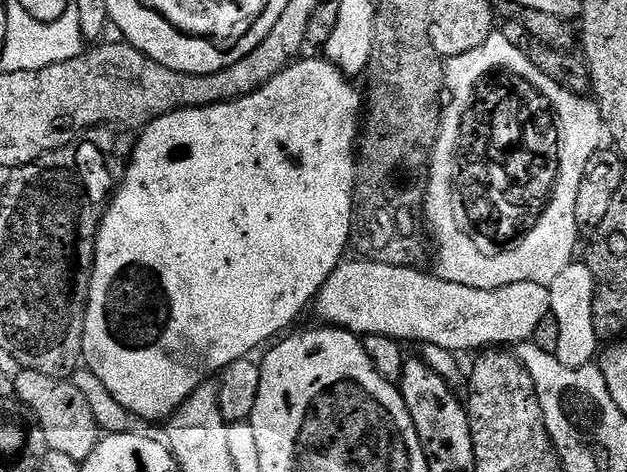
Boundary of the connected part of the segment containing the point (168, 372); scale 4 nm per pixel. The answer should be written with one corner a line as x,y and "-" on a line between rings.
301,57
296,62
291,63
278,77
274,77
266,85
259,87
252,95
235,99
229,103
219,103
213,107
187,107
185,111
175,111
169,115
164,115
161,119
155,119
154,122
143,128
141,135
144,136
137,141
136,152
133,153
132,160
128,163
128,172
122,175
122,182
111,196
108,210
104,212
104,219
100,223
100,232
96,238
96,260
92,270
92,288
88,294
86,325
84,326
84,357
82,360
83,366
87,370
92,371
99,381
102,381
102,384
110,391
111,397
114,397
114,400
118,401
119,405
125,407
129,416
136,418
137,415
140,419
167,420
168,416
173,415
204,383
209,382
213,377
219,376
220,372
225,371
234,361
249,358
253,353
256,353
252,351
258,350
260,346
263,348
269,341
275,340
281,333
287,332
289,330
287,327
307,307
309,310
310,304
322,289
322,285
328,280
328,274
345,258
344,250
349,250
352,233
352,199
356,196
358,136
362,130
362,95
361,92
360,95
356,92
356,87
352,83
355,82
349,76
343,75
327,59
323,57
317,57
317,59

